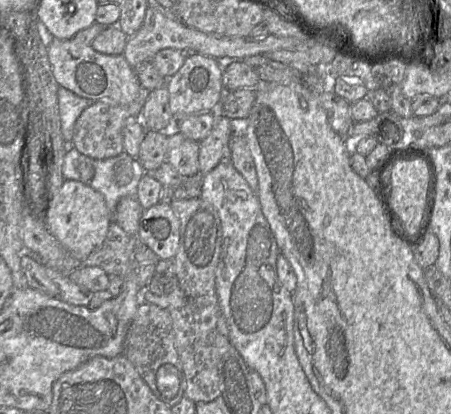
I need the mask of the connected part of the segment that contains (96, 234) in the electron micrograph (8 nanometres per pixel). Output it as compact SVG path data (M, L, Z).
M65 180L57 193L48 196L48 201L41 210L49 232L79 260L85 259L102 245L111 222L103 195L75 180Z

